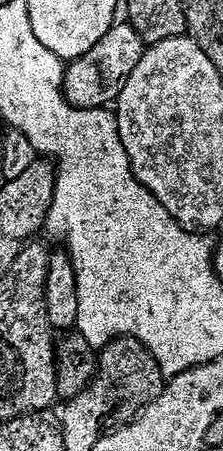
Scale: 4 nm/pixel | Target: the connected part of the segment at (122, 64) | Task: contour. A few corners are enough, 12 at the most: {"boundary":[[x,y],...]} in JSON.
{"boundary":[[117,22],[89,54],[66,65],[74,108],[110,109],[144,51]]}

